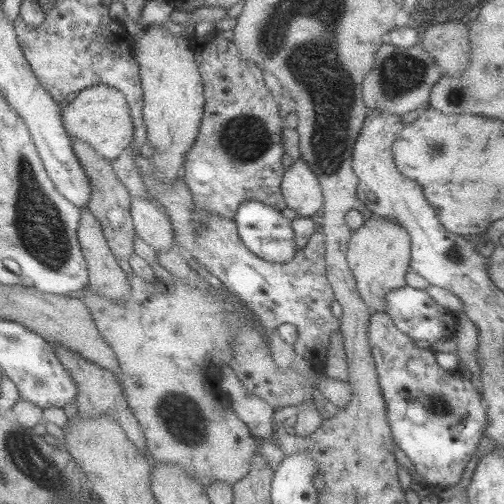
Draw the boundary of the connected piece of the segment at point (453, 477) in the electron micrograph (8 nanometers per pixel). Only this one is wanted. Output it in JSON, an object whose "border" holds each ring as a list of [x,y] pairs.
{"border":[[[372,313],[367,331],[395,444],[404,450],[411,460],[410,464],[414,465],[416,472],[432,490],[437,485],[445,488],[459,484],[464,468],[470,462],[488,424],[487,407],[480,390],[459,370],[442,368],[437,363],[434,350],[416,347],[413,338],[402,332],[388,313]]]}

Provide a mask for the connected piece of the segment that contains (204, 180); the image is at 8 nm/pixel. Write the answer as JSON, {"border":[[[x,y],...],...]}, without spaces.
{"border":[[[214,30],[206,42],[196,46],[199,71],[203,78],[205,108],[198,138],[194,140],[183,164],[183,182],[193,195],[197,217],[203,219],[215,214],[233,221],[236,209],[244,201],[262,201],[268,206],[283,210],[287,207],[281,184],[285,170],[282,163],[286,153],[282,147],[283,118],[280,117],[278,98],[266,88],[262,69],[247,61],[233,41],[226,39],[220,30]]]}

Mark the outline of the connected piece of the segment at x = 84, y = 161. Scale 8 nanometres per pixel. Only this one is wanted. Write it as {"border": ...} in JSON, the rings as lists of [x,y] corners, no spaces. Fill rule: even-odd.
{"border":[[[71,138],[72,140],[72,149],[74,149],[74,155],[78,158],[78,162],[81,164],[88,181],[90,181],[90,187],[92,187],[92,192],[90,192],[89,199],[87,202],[87,209],[94,214],[98,219],[98,222],[101,224],[104,236],[108,242],[108,247],[114,256],[122,258],[129,262],[131,256],[134,253],[134,237],[136,236],[135,226],[133,220],[130,216],[130,201],[131,195],[127,190],[126,186],[117,178],[116,174],[113,172],[113,161],[105,160],[96,154],[95,149],[86,144],[86,142],[80,142],[80,140]]]}

